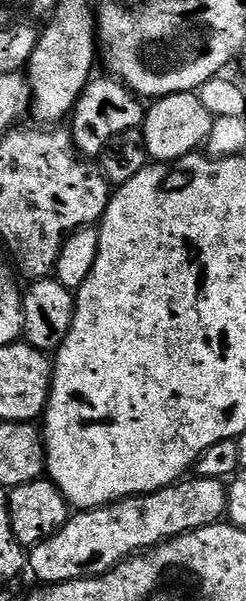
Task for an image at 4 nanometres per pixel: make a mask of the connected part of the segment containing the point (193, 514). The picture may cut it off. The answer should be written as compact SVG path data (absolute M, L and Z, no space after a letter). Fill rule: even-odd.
M189 476L150 494L137 494L95 510L74 513L58 534L52 534L28 551L27 566L30 571L33 569L41 584L101 578L126 558L151 550L180 534L220 523L228 509L229 491L222 479Z

